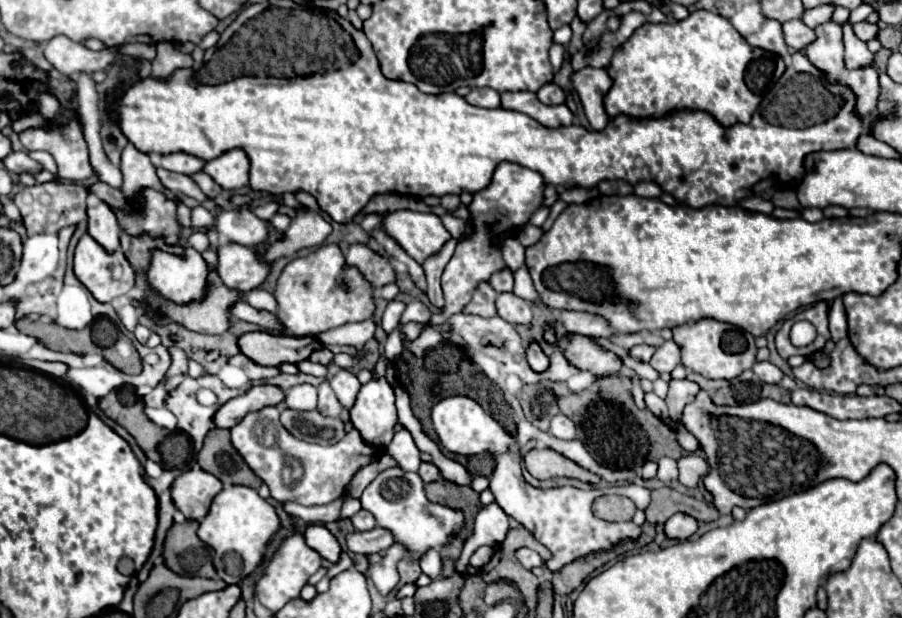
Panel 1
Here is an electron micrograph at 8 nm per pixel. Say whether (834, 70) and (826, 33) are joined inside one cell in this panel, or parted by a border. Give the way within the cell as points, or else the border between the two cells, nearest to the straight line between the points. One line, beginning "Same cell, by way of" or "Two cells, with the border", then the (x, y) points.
Same cell, by way of (824, 52)

